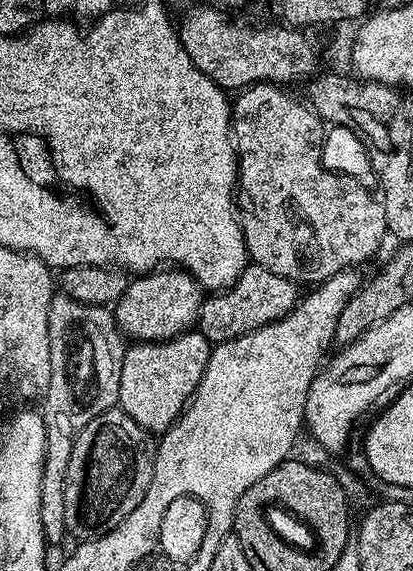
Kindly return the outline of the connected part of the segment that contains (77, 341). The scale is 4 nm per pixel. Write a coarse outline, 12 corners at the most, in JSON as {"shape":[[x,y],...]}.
{"shape":[[56,293],[41,399],[41,524],[67,534],[75,438],[116,409],[125,338],[106,306]]}

